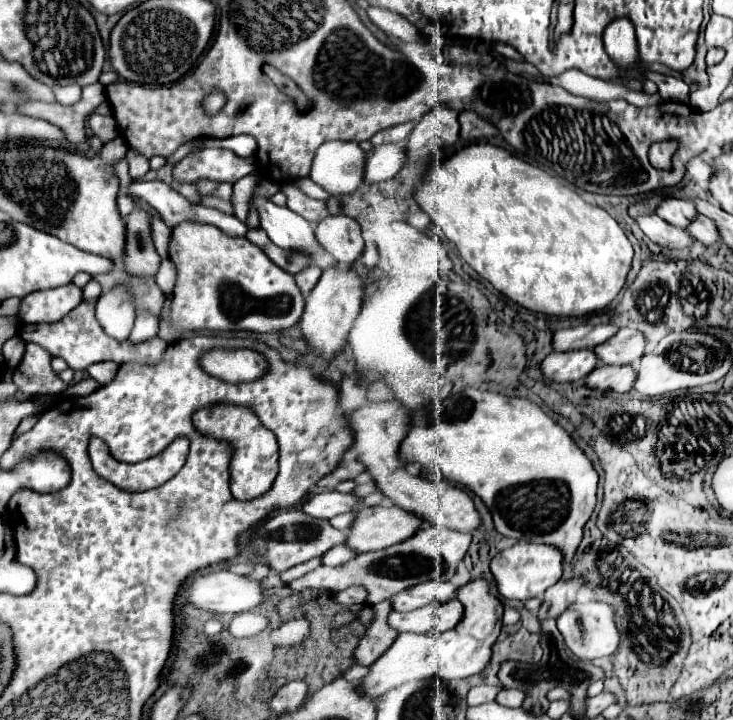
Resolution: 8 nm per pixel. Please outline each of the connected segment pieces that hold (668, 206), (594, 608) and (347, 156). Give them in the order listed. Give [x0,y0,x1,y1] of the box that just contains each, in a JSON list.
[[655,197,697,229],[557,601,619,659],[309,141,365,195]]

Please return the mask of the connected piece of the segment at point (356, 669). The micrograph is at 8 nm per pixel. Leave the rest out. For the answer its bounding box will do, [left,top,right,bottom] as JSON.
[341,664,369,683]

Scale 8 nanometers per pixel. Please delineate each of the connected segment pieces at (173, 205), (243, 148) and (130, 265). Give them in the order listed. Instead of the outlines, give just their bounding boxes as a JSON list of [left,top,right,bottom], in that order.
[[129,181,247,237],[203,135,257,157],[123,211,161,277]]

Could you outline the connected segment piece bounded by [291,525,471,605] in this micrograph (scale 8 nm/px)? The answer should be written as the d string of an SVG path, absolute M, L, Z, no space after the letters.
M425 525L407 541L395 543L387 549L359 553L351 561L347 561L339 567L319 565L317 569L309 571L307 575L291 581L291 589L293 591L319 589L319 591L327 591L327 593L335 595L351 585L359 585L359 587L367 589L369 605L377 605L379 601L391 599L395 593L399 593L411 585L423 583L427 579L449 581L455 575L455 567L465 557L469 543L471 543L469 533L461 533L461 531L453 531L453 529L445 529L445 527L437 527L437 525L431 525L431 527Z

